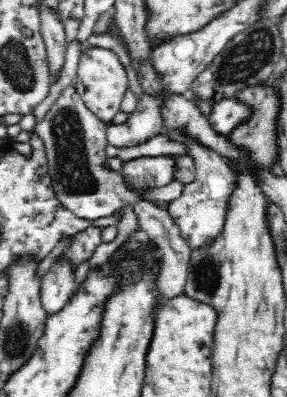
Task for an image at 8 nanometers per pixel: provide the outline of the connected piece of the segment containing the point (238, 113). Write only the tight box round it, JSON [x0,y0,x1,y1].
[209,97,257,136]

